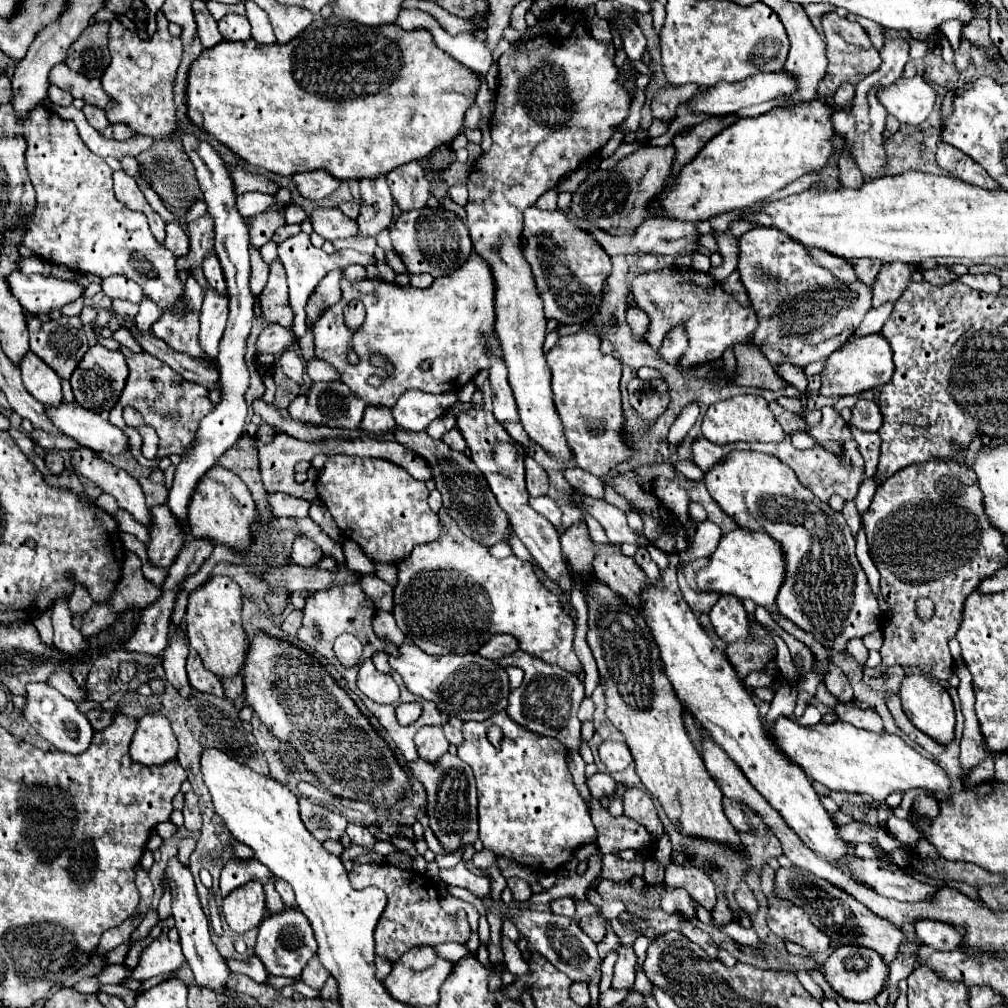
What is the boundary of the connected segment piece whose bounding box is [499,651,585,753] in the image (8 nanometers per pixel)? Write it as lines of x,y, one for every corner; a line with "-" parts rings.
517,651
517,653
501,659
499,663
521,667
525,671
525,679
529,681
527,693
511,693
507,715
515,723
523,725
525,729
539,733
539,735
547,735
547,737
551,735
551,737
559,739
571,753
577,753
583,743
581,721
577,719
577,711
585,697
585,689
583,689
583,683
579,681
579,677
557,665
549,665
543,659
533,657
525,651

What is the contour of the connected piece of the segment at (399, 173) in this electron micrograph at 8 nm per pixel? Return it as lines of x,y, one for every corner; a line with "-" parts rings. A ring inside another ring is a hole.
417,161
405,163
387,175
391,193
401,211
421,209
429,199
429,181

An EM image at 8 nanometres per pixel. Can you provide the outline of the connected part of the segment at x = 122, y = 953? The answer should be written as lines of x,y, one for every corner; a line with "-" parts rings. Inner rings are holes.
129,942
123,943
107,954
109,965
122,963
130,950

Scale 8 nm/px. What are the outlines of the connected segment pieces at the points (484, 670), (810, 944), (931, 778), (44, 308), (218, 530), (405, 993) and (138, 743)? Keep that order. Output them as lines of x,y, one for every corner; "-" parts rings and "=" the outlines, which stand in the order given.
399,645
399,655
389,655
389,665
397,671
407,685
407,689
425,701
433,701
437,709
449,717
459,717
463,721
485,721
493,713
507,707
509,679
499,663
483,659
479,653
473,655
443,655
433,657
417,649
417,645
=
767,865
761,877
761,887
769,899
767,923
771,931
785,941
793,941
805,947
807,951
827,951
833,945
833,941
811,923
809,915
801,907
793,905
787,899
783,901
783,897
775,895
773,883
775,883
775,869
773,865
=
779,717
767,731
779,749
807,771
811,779
835,791
867,793
875,801
885,801
887,795
895,791
907,793
909,789
923,789
933,795
947,795
951,789
947,773
935,761
919,755
901,737
887,731
871,733
843,721
805,727
787,717
=
21,271
9,273
7,285
19,299
21,307
37,315
61,309
65,303
71,303
83,295
83,287
77,283
55,279
51,275
23,275
=
213,467
209,473
205,473
205,477
201,479
201,487
197,487
197,493
193,493
193,501
189,503
189,529
193,537
207,539
213,545
225,545
233,553
245,555
255,543
255,523
255,501
241,479
223,467
=
431,945
413,947
399,961
393,963
393,969
383,979
383,985
387,987
393,999
405,1005
435,1005
439,1001
439,987
449,977
451,969
453,969
453,963
447,959
441,959
=
161,715
141,717
129,753
139,765
165,765
173,761
177,755
177,741
169,721

